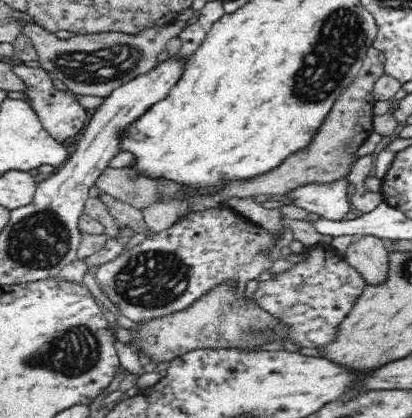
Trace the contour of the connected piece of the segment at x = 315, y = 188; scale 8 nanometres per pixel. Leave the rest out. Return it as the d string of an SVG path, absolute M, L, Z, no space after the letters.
M348 177L339 179L332 184L300 186L287 192L283 198L287 196L298 208L319 214L328 220L344 220L344 216L352 210L348 201L350 184Z

